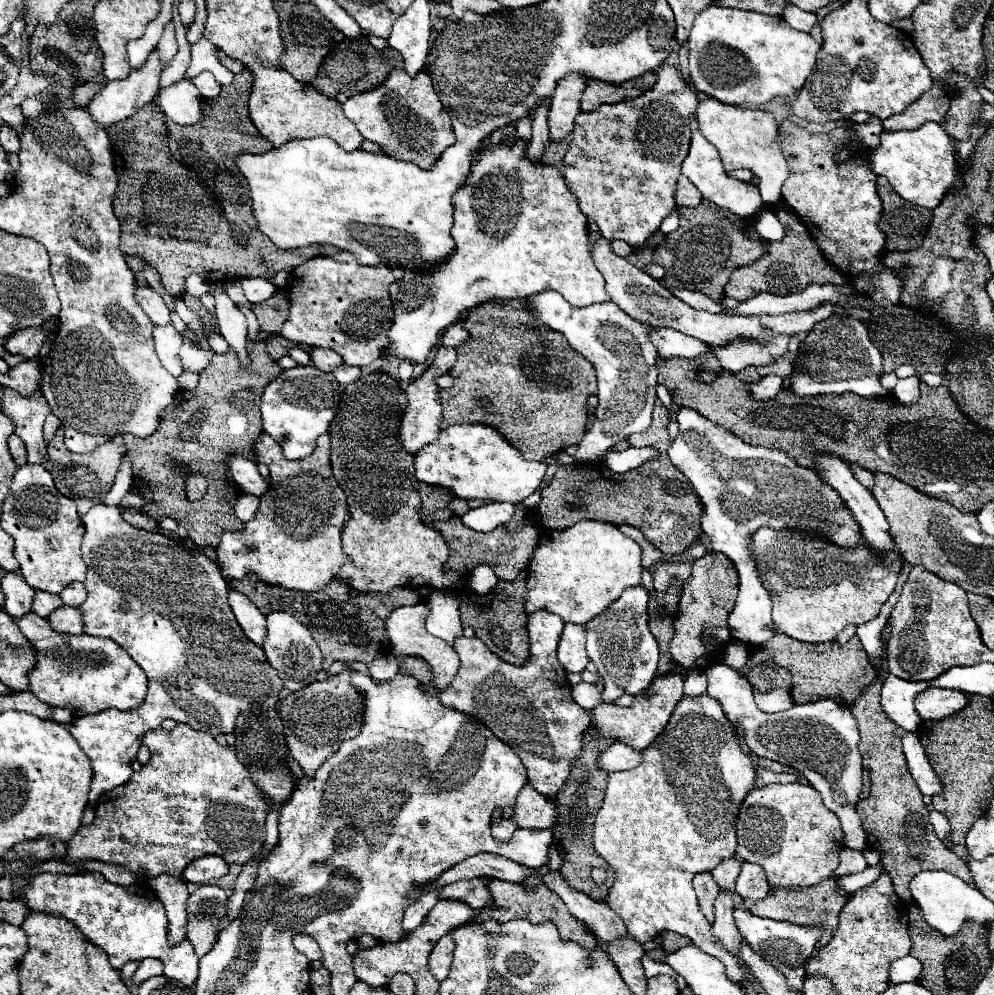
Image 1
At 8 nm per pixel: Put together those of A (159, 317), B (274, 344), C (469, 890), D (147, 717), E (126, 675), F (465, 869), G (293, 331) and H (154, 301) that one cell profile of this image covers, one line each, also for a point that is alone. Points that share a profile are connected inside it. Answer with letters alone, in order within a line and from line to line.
A H
B
C
D
E
F
G

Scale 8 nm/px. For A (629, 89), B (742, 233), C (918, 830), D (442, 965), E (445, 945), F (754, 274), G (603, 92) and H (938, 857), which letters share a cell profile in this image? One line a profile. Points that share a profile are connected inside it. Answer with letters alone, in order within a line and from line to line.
A G
B
C H
D E
F

